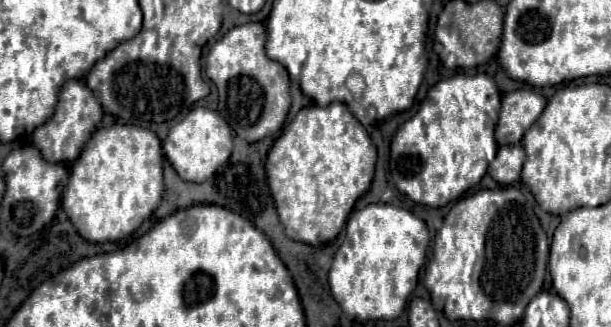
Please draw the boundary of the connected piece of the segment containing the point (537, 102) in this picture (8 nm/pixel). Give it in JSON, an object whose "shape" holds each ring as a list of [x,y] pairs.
{"shape":[[[516,90],[504,94],[500,120],[496,126],[496,142],[500,146],[520,144],[524,132],[538,120],[544,108],[546,100],[534,90]]]}

